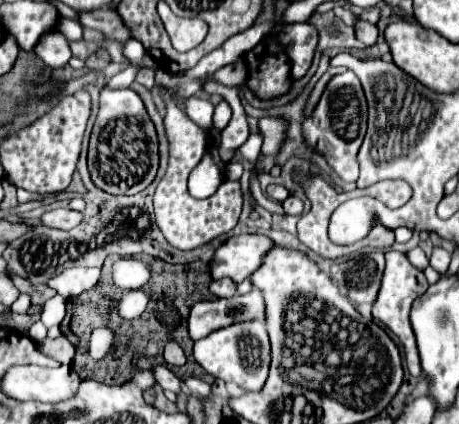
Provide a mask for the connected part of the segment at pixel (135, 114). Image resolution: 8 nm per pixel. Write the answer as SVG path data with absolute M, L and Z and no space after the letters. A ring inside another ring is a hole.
M107 85L101 89L99 93L99 111L97 111L97 119L91 131L91 139L89 139L89 151L87 151L87 165L89 165L89 175L91 181L95 183L95 187L99 187L105 193L111 195L135 195L139 191L143 191L157 173L157 165L159 165L159 155L157 155L157 135L155 135L155 127L143 107L143 101L139 99L139 95L131 89L109 89Z

